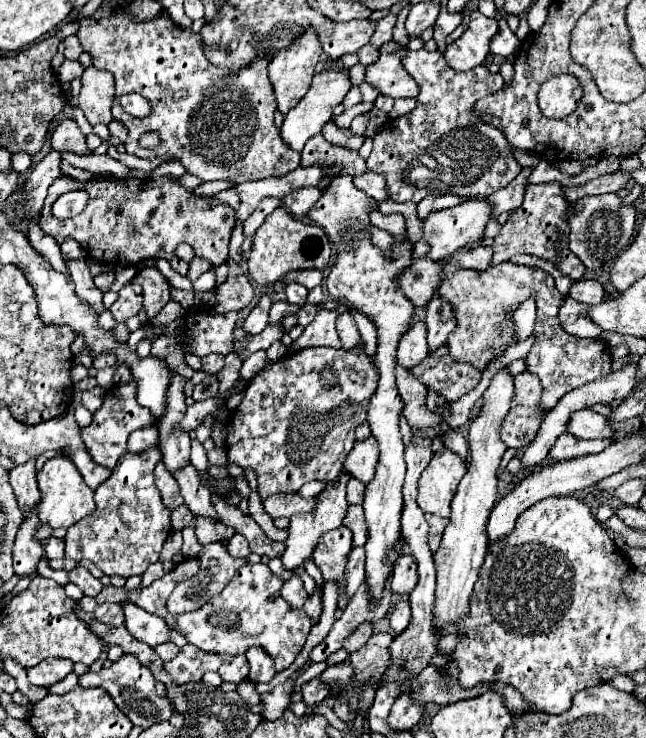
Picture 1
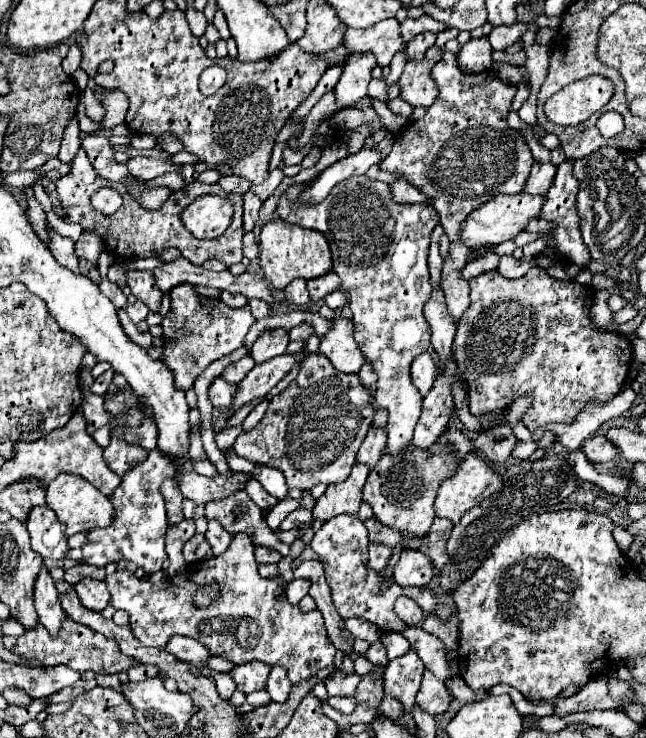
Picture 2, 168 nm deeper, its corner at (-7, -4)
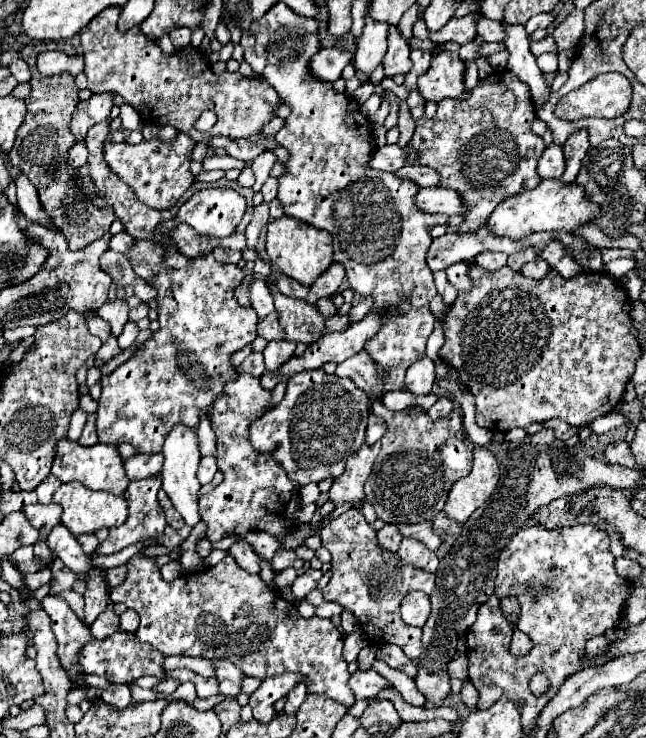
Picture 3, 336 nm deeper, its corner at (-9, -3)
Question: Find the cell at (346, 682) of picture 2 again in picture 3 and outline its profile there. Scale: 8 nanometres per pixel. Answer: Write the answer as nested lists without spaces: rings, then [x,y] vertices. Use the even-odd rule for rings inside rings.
[[[357,670],[349,678],[349,688],[353,690],[355,698],[373,698],[385,686],[389,686],[389,682],[383,676],[379,676],[375,670],[369,672]]]

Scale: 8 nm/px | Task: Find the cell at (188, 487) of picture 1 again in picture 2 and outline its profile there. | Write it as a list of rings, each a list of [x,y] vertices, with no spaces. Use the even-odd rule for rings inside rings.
[[[209,521],[207,523],[207,541],[209,541],[209,545],[211,545],[211,549],[213,549],[213,553],[215,555],[221,555],[223,551],[227,551],[227,547],[231,545],[231,539],[233,539],[233,535],[229,533],[229,531],[225,531],[217,521]]]

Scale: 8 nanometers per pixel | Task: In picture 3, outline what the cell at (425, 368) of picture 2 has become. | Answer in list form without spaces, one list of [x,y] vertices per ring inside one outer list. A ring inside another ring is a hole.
[[[423,358],[421,362],[415,362],[413,366],[409,366],[407,376],[405,376],[405,384],[407,390],[413,394],[427,394],[431,392],[433,384],[435,384],[435,366],[429,358]]]

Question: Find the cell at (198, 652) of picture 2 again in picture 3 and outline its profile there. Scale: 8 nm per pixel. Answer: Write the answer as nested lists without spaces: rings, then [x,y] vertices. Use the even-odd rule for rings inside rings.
[[[213,658],[211,662],[215,666],[215,678],[219,682],[219,694],[237,696],[241,692],[241,678],[243,678],[241,670],[237,670],[233,662],[223,658]]]

